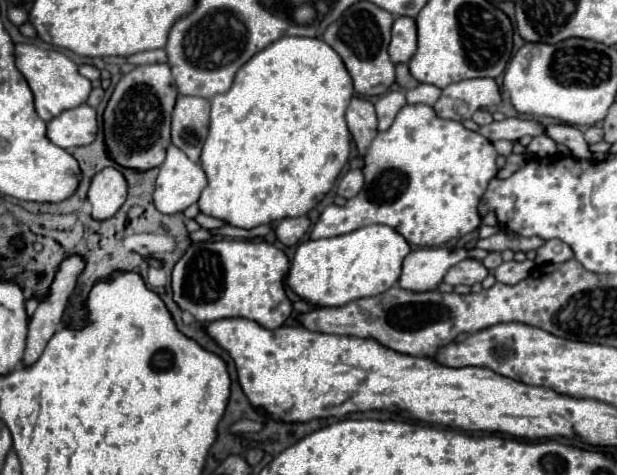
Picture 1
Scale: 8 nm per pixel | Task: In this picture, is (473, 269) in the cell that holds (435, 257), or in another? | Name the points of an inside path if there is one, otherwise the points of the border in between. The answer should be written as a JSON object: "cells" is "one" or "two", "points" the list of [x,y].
{"cells":"two","points":[[443,283],[443,278],[445,278],[451,266],[454,266],[455,264],[462,262],[464,259],[470,259],[470,257],[481,258]]}

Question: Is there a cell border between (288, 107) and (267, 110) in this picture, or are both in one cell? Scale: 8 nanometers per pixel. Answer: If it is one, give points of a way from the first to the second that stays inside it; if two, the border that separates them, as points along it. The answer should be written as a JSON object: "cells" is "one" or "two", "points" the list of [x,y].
{"cells":"one","points":[[276,112]]}

